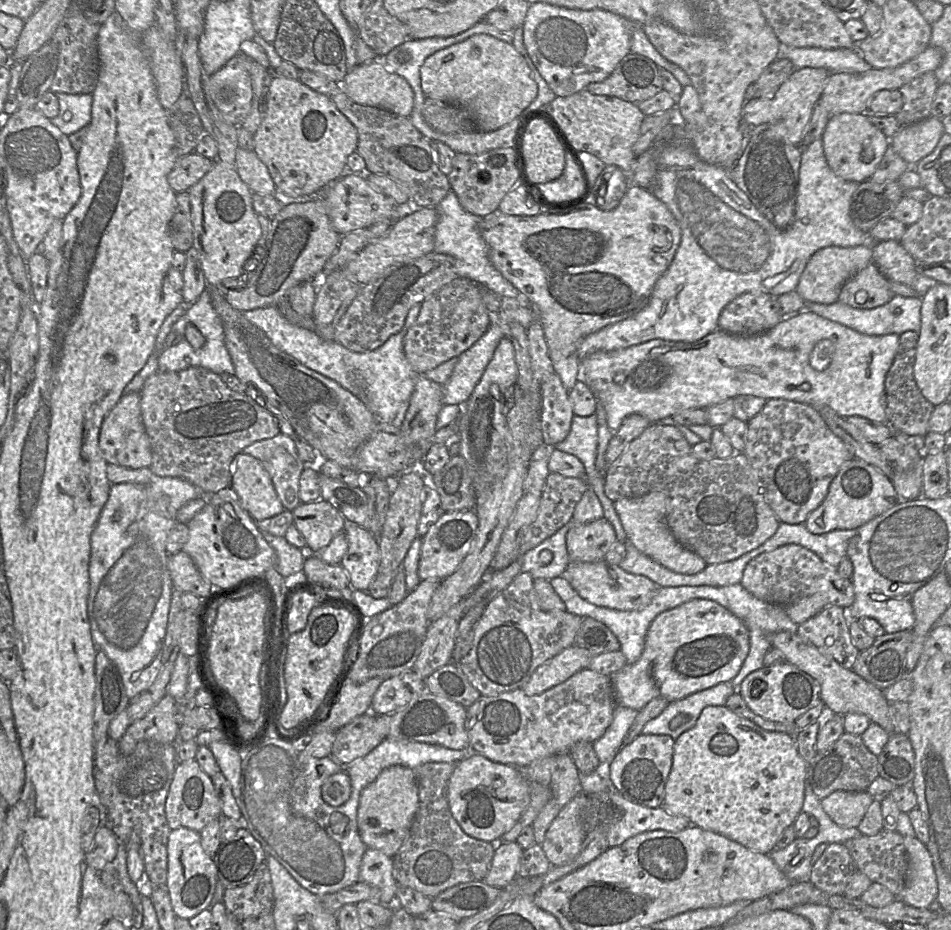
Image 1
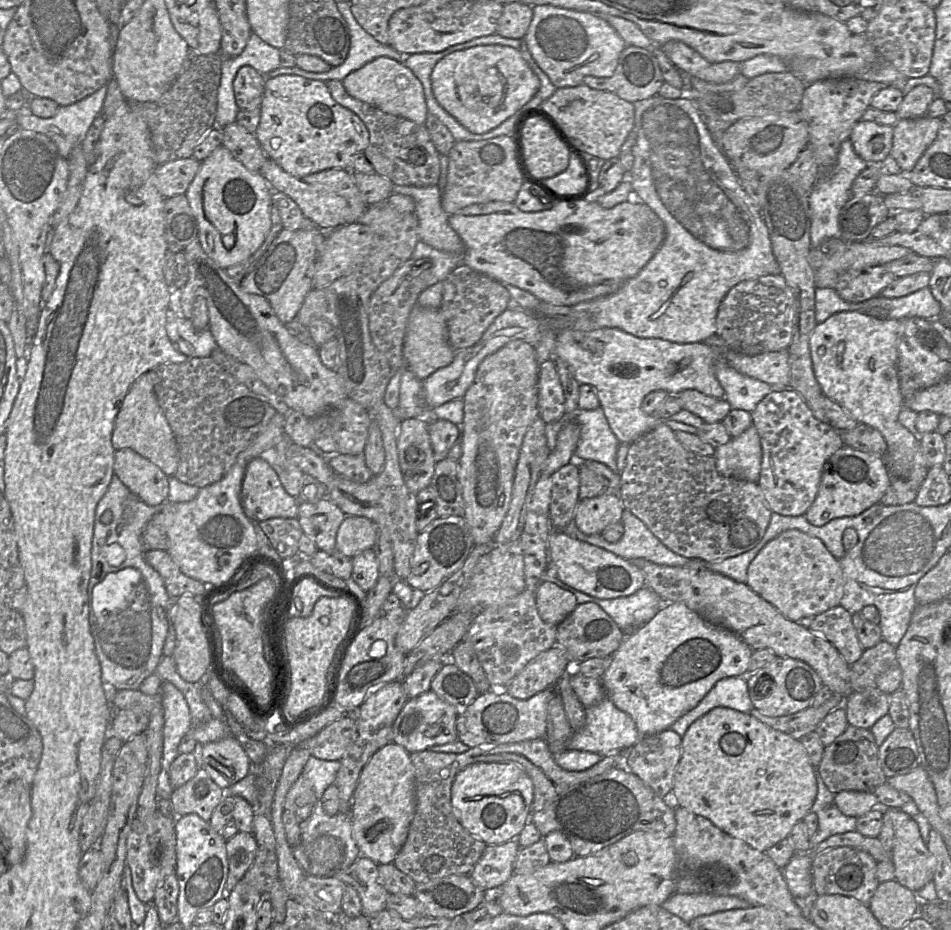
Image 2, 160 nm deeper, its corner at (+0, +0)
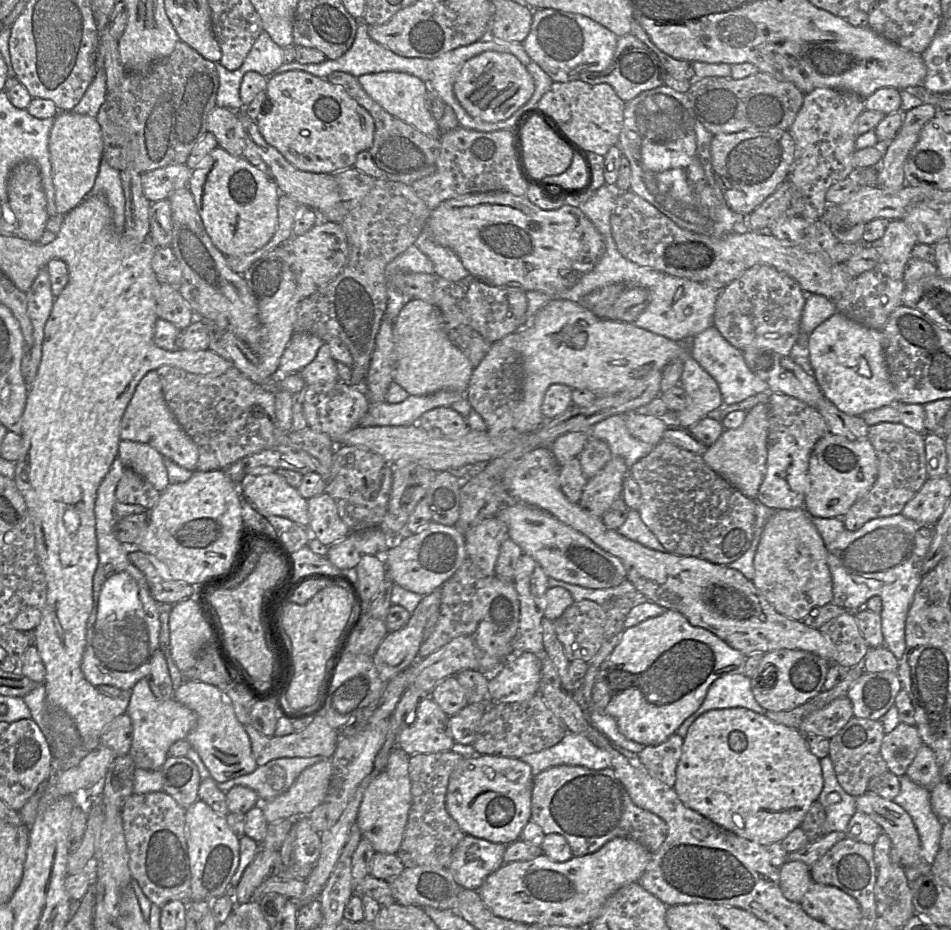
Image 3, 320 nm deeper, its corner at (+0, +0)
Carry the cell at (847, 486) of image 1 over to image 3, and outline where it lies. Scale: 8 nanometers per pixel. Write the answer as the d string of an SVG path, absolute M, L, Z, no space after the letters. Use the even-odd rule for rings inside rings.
M829 432L816 443L809 458L810 490L804 508L812 517L843 520L851 506L872 488L877 476L878 459L868 438L850 441Z

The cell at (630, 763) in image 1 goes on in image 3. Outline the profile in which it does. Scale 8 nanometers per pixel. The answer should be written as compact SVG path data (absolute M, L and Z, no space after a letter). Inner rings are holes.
M677 733L658 745L644 746L638 753L641 765L655 778L674 788L682 755L683 738Z

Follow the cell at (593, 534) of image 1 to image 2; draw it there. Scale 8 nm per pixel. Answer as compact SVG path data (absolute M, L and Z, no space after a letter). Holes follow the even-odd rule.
M606 490L599 496L579 500L574 524L584 534L601 534L611 524L621 522L624 506L618 493Z

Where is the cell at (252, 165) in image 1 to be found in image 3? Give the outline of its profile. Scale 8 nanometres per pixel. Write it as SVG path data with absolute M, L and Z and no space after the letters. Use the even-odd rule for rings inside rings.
M215 106L208 116L207 129L215 136L218 147L232 156L243 156L244 130L236 111Z

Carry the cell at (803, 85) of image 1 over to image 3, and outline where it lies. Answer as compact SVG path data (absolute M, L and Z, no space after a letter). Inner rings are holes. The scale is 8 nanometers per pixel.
M744 130L715 134L710 146L712 170L727 205L747 216L788 177L794 161L795 142L789 130Z

